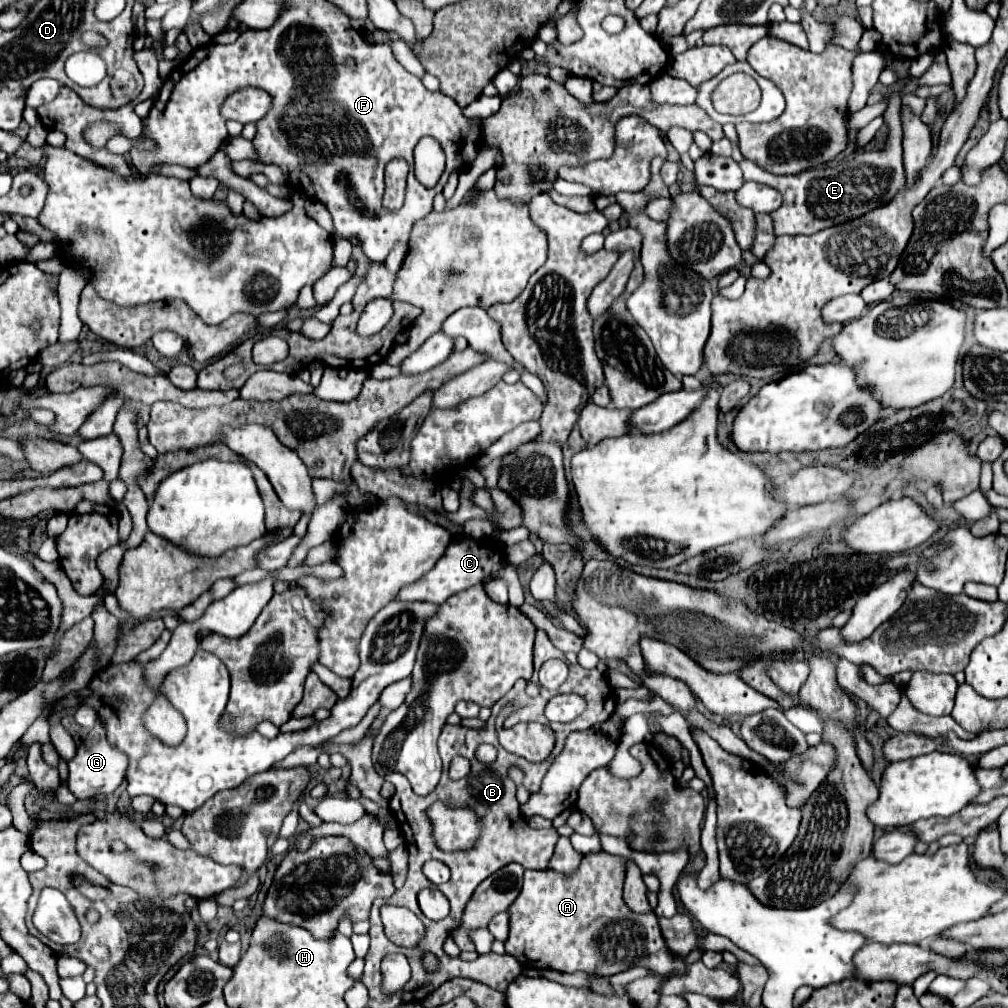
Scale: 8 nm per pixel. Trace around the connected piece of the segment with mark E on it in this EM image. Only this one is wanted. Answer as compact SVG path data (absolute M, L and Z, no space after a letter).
M892 95L888 109L884 113L884 123L888 125L888 139L882 149L864 151L854 159L840 161L834 165L826 165L820 169L810 169L795 175L770 175L762 171L756 163L740 161L745 181L754 181L770 185L782 191L784 203L778 211L770 213L774 219L776 235L814 235L822 229L858 219L876 207L888 205L900 191L906 187L904 165L902 165L902 123L900 123L900 109L902 99L900 95Z

